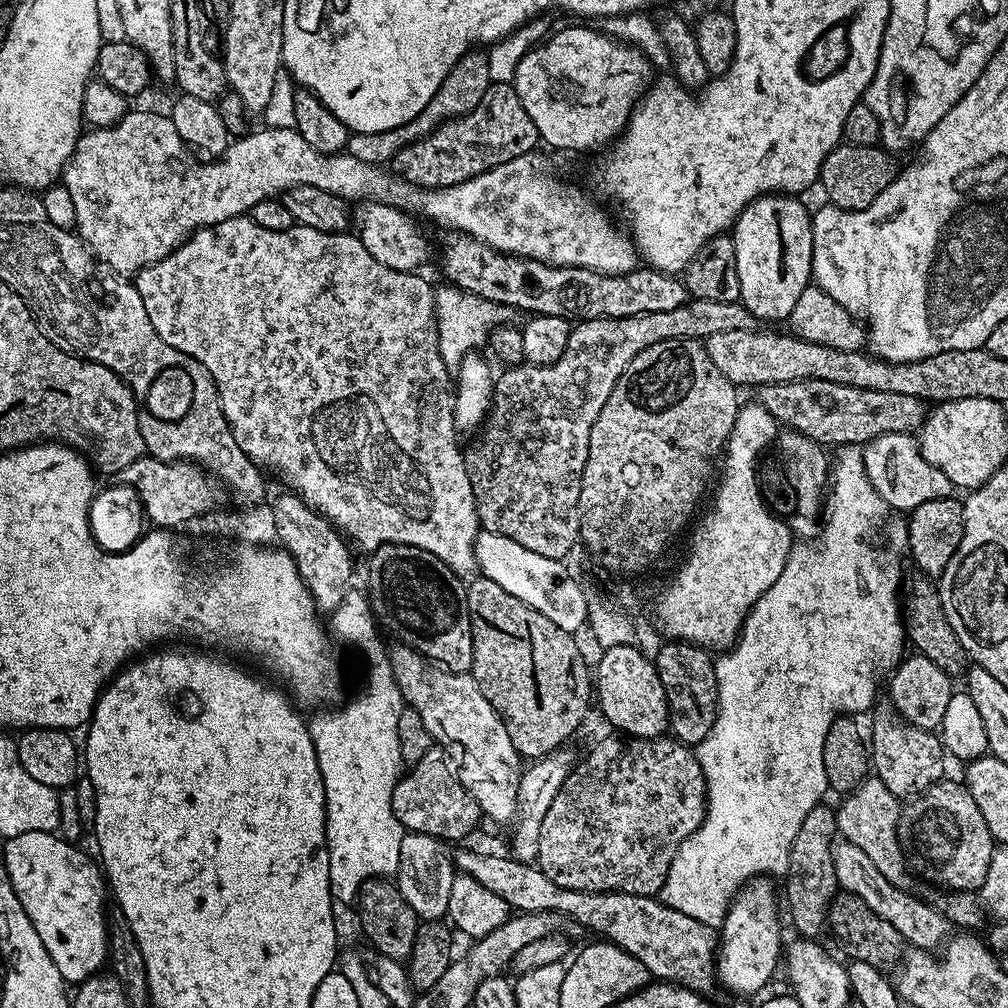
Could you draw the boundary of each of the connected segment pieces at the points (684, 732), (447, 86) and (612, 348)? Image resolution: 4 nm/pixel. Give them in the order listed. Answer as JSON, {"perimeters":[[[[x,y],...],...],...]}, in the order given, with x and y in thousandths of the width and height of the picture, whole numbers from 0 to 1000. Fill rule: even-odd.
{"perimeters":[[[[678,637],[660,638],[660,643],[655,643],[649,650],[649,658],[653,665],[653,673],[657,673],[657,685],[661,685],[663,697],[663,721],[666,729],[677,738],[689,740],[695,738],[704,728],[710,715],[712,705],[712,685],[710,684],[710,661],[708,651],[703,644],[692,643],[689,639]]],[[[466,50],[448,66],[446,73],[431,93],[431,97],[423,101],[423,105],[410,119],[399,125],[391,125],[391,129],[349,131],[345,137],[344,154],[355,157],[355,161],[384,164],[392,160],[393,155],[403,144],[410,143],[412,139],[417,139],[421,135],[426,135],[432,127],[438,127],[443,119],[452,119],[455,115],[466,113],[466,109],[470,109],[470,105],[478,101],[478,93],[482,93],[482,89],[488,82],[483,51]]],[[[687,296],[682,302],[673,304],[673,308],[660,308],[654,312],[580,317],[568,324],[565,343],[562,343],[562,351],[558,351],[554,359],[546,363],[521,359],[501,364],[500,370],[497,373],[495,370],[488,382],[488,404],[478,425],[480,434],[462,448],[464,473],[477,525],[502,531],[541,554],[559,557],[575,536],[575,483],[585,446],[585,427],[589,427],[589,419],[593,411],[597,411],[597,403],[601,403],[601,395],[605,395],[621,363],[625,363],[627,356],[637,351],[641,343],[653,339],[697,339],[704,331],[716,331],[719,327],[747,327],[751,321],[751,316],[735,300],[725,302]]]]}

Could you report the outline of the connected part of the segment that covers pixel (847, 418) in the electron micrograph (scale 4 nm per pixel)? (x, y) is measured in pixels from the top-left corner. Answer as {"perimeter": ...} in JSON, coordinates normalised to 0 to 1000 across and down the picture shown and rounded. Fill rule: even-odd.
{"perimeter":[[[814,377],[756,381],[752,389],[752,400],[764,407],[771,422],[800,431],[818,442],[856,442],[875,431],[905,431],[917,420],[917,414],[923,408],[918,398],[903,391],[883,391]]]}

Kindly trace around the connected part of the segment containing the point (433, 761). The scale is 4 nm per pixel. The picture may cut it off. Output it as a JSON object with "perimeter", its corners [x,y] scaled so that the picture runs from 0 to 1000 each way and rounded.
{"perimeter":[[[430,740],[419,748],[419,756],[408,759],[391,780],[389,803],[395,815],[406,825],[418,825],[441,835],[459,834],[460,829],[474,821],[478,807],[474,796],[456,778],[440,743]]]}

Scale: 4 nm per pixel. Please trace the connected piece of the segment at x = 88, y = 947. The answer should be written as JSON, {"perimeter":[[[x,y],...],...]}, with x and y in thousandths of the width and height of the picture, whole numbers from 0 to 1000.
{"perimeter":[[[31,825],[9,829],[3,834],[4,849],[2,855],[8,864],[8,870],[16,888],[20,890],[20,898],[30,911],[38,931],[42,931],[42,938],[46,938],[46,946],[58,958],[58,966],[68,977],[78,978],[83,972],[100,963],[103,951],[107,948],[107,917],[103,914],[103,885],[105,889],[105,870],[100,858],[91,853],[83,845],[59,828],[51,825]]]}

